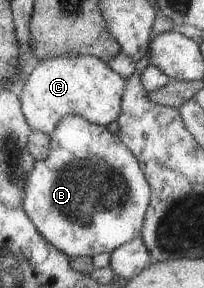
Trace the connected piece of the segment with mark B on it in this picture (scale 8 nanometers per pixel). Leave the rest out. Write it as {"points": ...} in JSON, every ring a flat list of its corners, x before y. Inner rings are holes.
{"points":[[79,115,62,117,49,136,48,156,35,161,24,181,22,208,39,234,69,258,112,253,122,244,139,237,151,191,137,157,123,144,121,137]]}

